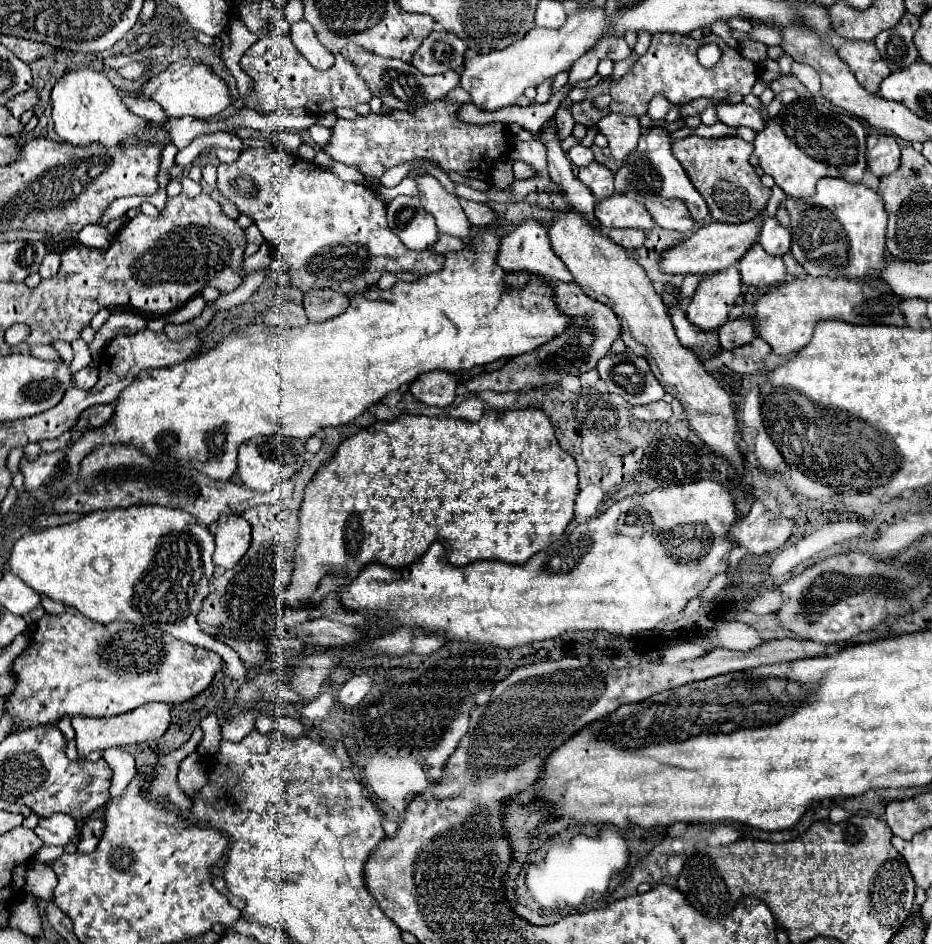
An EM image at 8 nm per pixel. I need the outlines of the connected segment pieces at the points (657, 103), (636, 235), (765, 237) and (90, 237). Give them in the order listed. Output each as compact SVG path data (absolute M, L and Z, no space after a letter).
M655 95L649 103L647 115L653 120L662 119L671 107L673 107L673 104L667 101L667 99L661 95Z
M607 229L607 237L627 251L639 249L645 241L645 233L639 229Z
M767 217L763 221L759 243L767 253L781 257L791 249L791 231L789 227L783 227L775 217Z
M93 223L93 225L85 225L79 235L77 235L79 243L87 245L87 247L97 247L97 249L107 249L113 241L113 235L101 227L99 223Z

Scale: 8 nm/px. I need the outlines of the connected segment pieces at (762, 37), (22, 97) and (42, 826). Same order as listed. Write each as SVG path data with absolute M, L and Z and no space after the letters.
M755 27L751 33L739 33L739 31L731 31L731 35L737 41L745 41L745 39L753 39L753 41L761 41L763 45L781 45L781 35L775 35L775 29L769 27Z
M27 89L27 91L19 93L19 95L15 95L15 97L7 103L7 107L9 107L11 115L19 119L27 109L33 109L37 103L39 103L37 91L35 91L35 89Z
M57 813L47 819L41 819L33 831L43 841L43 845L63 845L63 847L77 833L75 821L71 817L67 817L65 813Z

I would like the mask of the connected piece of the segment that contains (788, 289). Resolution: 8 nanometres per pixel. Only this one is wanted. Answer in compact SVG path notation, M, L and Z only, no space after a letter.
M805 275L803 279L793 279L791 283L783 283L779 287L773 287L771 291L767 291L757 303L755 303L755 329L757 329L757 337L761 337L763 341L767 341L773 349L775 355L791 355L797 353L799 349L803 349L811 337L813 337L813 325L817 321L825 321L825 319L839 319L851 325L897 325L903 327L903 313L899 309L901 299L893 293L883 293L879 289L873 289L861 281L849 281L849 279L827 279L827 277L817 277L813 279L811 275Z

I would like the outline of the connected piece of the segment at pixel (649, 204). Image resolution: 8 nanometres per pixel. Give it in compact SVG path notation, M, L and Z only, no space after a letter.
M663 197L645 199L645 207L655 219L655 223L663 229L675 229L681 233L689 233L697 229L695 221L691 221L687 207L681 201L667 201Z

